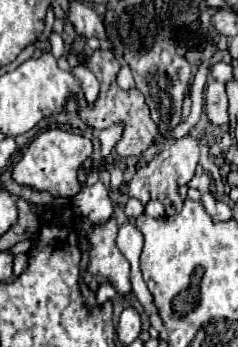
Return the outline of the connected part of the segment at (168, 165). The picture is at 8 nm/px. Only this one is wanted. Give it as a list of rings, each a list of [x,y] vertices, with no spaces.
[[[183,136],[175,140],[171,146],[167,146],[163,152],[159,152],[147,166],[135,172],[125,192],[141,200],[143,204],[147,204],[149,200],[159,200],[163,202],[167,214],[173,216],[175,212],[181,212],[183,208],[183,198],[179,196],[179,184],[187,184],[195,176],[197,162],[199,162],[199,142],[193,136]]]

